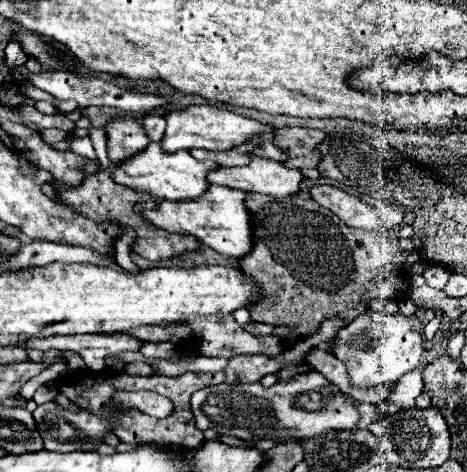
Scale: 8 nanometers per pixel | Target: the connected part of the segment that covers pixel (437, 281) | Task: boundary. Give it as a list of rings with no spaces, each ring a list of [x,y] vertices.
[[[431,264],[431,266],[425,268],[423,276],[425,276],[425,280],[427,280],[427,284],[429,284],[431,288],[443,290],[443,286],[447,284],[451,272],[449,272],[449,268],[443,266],[443,264]]]

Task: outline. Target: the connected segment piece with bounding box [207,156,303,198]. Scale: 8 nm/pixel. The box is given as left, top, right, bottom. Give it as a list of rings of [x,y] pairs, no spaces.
[[[251,156],[251,164],[235,168],[217,168],[217,172],[207,174],[207,180],[211,180],[211,184],[227,188],[283,198],[297,192],[303,176],[299,170],[289,170],[275,160],[259,160],[259,156]]]

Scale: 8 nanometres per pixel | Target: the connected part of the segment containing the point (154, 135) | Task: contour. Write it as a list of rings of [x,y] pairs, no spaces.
[[[145,114],[143,116],[143,126],[145,126],[145,132],[151,140],[161,140],[163,138],[163,132],[165,132],[165,116],[161,114]]]

